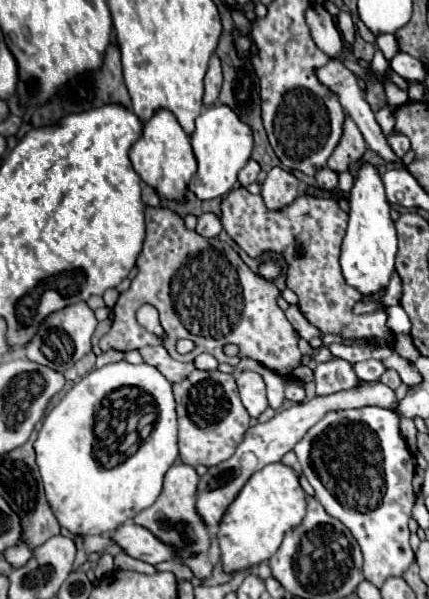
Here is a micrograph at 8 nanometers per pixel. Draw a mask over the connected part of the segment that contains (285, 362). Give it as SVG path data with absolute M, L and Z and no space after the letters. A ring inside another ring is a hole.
M145 208L145 226L147 236L137 260L137 276L131 280L131 286L119 294L119 300L113 306L111 330L99 340L99 348L103 352L111 348L127 352L163 344L179 362L193 362L197 354L207 352L215 356L217 362L227 362L231 366L237 366L241 358L253 358L265 368L289 376L289 382L305 386L303 380L291 376L291 372L301 366L303 354L297 348L293 326L277 306L277 296L281 292L271 282L253 274L229 244L217 238L207 240L197 232L187 230L183 220L169 208ZM143 304L153 304L159 310L167 340L157 338L137 324L135 312ZM181 338L195 342L193 352L179 354L175 350L175 344ZM227 342L239 346L237 358L223 354Z

